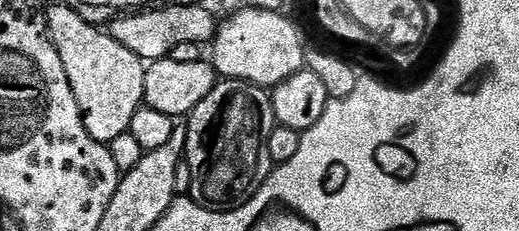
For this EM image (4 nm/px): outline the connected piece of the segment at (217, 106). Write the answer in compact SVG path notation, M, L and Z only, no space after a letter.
M219 79L215 83L214 89L190 111L186 125L186 151L184 160L191 170L191 188L189 199L198 204L203 204L205 208L215 210L225 209L227 206L237 205L239 202L254 194L255 188L260 183L258 171L261 168L271 167L270 155L268 154L268 138L264 134L264 127L275 123L270 92L267 89L250 84L247 80L227 80Z

